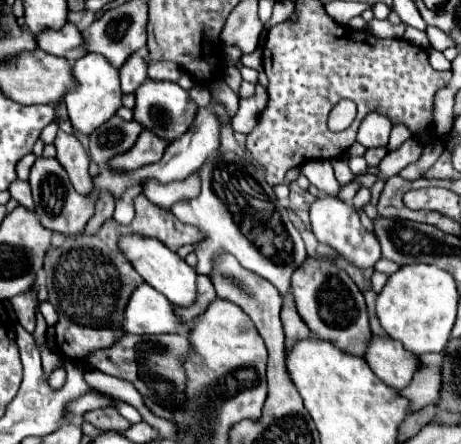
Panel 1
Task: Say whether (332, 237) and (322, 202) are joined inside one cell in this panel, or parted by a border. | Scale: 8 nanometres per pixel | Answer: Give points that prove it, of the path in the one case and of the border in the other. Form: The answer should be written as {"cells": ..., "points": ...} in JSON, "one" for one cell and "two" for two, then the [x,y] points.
{"cells":"one","points":[[319,222]]}

